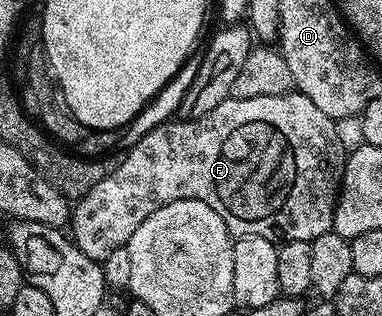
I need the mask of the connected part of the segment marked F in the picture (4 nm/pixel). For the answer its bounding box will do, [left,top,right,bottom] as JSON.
[71,89,347,261]

